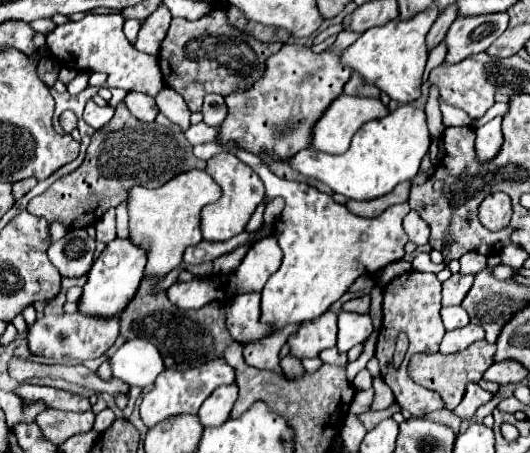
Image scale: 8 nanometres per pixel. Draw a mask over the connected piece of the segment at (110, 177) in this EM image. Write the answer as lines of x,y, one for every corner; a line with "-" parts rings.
117,105
109,125
93,133
85,161
69,175
57,179
45,193
31,199
27,211
45,217
49,223
61,221
67,229
87,227
99,221
111,207
127,201
133,185
149,189
161,187
175,175
195,167
205,169
207,163
193,155
193,145
183,133
175,133
157,123
137,121
125,105

